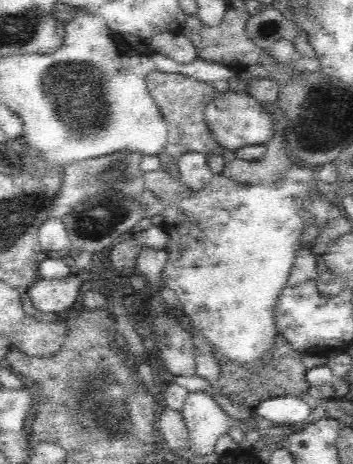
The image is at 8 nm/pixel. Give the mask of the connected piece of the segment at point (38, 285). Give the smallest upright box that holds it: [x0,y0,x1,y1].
[28,276,84,316]

